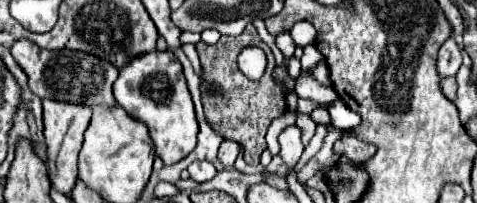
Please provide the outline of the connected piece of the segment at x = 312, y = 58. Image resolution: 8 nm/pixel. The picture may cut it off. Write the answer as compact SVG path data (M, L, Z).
M306 45L304 47L304 55L302 55L302 69L308 69L308 67L314 67L318 61L322 59L322 55L318 53L318 49L314 45Z

